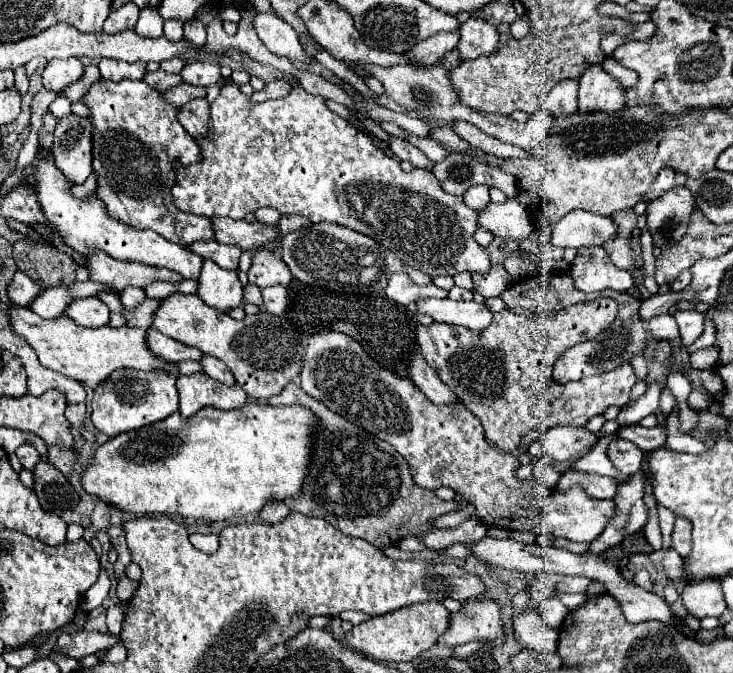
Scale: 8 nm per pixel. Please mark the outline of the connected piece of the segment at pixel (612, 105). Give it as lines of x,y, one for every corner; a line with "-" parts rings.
594,64
578,80
578,112
608,112
616,114
624,108
624,88

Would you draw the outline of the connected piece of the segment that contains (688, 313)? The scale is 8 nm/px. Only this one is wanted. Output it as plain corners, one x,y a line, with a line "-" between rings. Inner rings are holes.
678,310
676,322
680,326
684,346
690,346
696,338
700,338
700,334
704,330
704,314
700,314
696,310

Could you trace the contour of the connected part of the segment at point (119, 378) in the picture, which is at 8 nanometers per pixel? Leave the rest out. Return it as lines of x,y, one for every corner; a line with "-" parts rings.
124,368
112,372
104,382
96,386
90,418
96,430
112,438
122,432
136,430
154,424
158,420
164,420
176,410
178,410
178,392
176,392
174,376
162,372
140,372
140,370

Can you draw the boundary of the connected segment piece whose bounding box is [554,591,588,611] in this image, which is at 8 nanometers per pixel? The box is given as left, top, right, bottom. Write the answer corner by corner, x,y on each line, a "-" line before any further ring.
554,592
554,597
560,600
569,611
575,610
588,600
586,594
565,594
560,592

